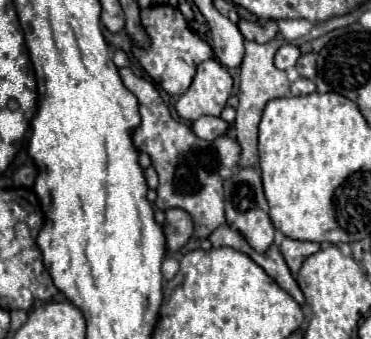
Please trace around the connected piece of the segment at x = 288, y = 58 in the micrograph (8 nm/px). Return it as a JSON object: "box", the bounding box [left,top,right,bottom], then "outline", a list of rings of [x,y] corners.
{"box":[275,44,301,70],"outline":[[[283,44],[283,46],[277,50],[277,54],[275,54],[275,66],[277,66],[279,70],[287,70],[287,68],[295,66],[295,62],[299,60],[299,56],[301,56],[301,52],[299,52],[297,46],[293,46],[293,44]]]}

